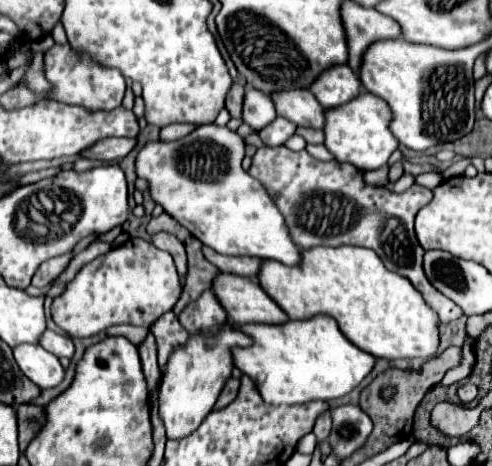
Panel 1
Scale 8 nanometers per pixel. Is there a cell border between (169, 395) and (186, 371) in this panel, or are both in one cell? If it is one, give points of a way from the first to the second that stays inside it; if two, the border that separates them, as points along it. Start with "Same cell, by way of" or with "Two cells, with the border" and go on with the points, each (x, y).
Same cell, by way of (181, 384)

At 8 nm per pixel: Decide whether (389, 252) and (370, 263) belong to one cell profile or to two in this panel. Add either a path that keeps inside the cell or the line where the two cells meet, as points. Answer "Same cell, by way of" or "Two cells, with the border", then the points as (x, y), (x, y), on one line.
Two cells, with the border (319, 246), (359, 246), (369, 248), (376, 252), (388, 270), (407, 278), (412, 283), (412, 286), (423, 296)

